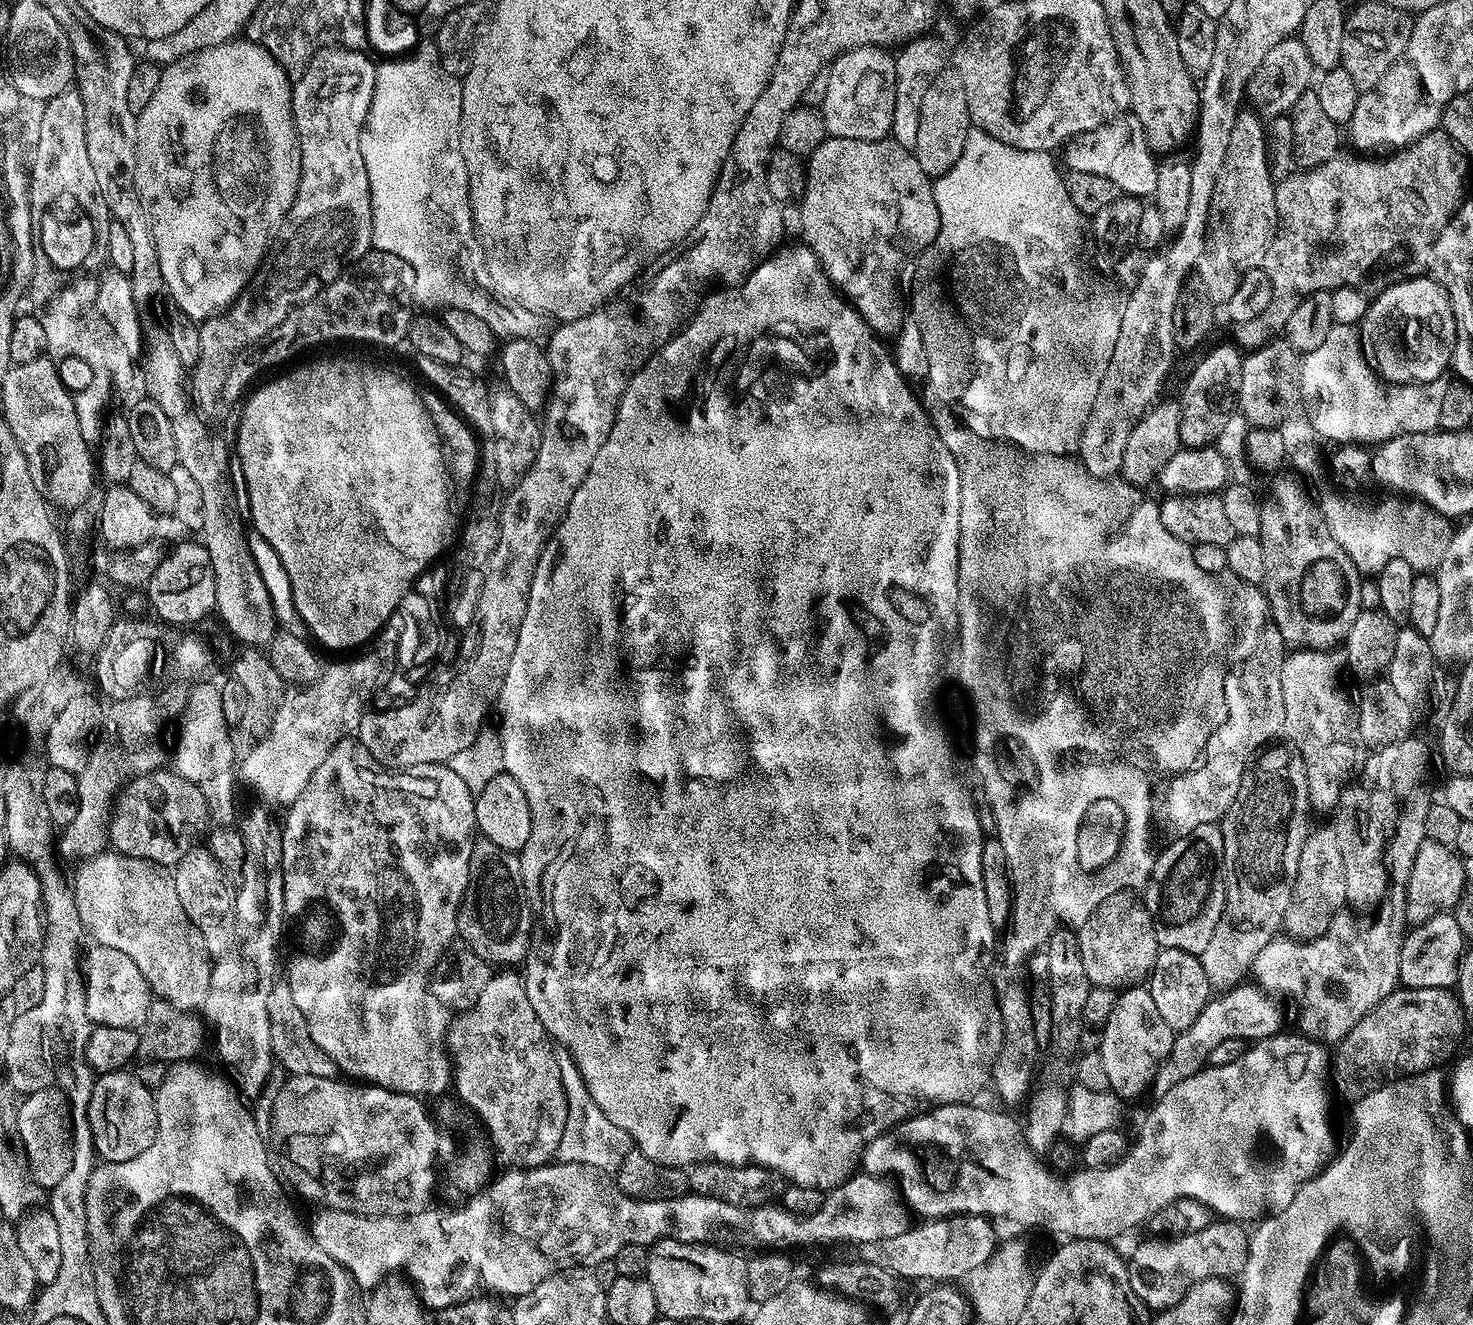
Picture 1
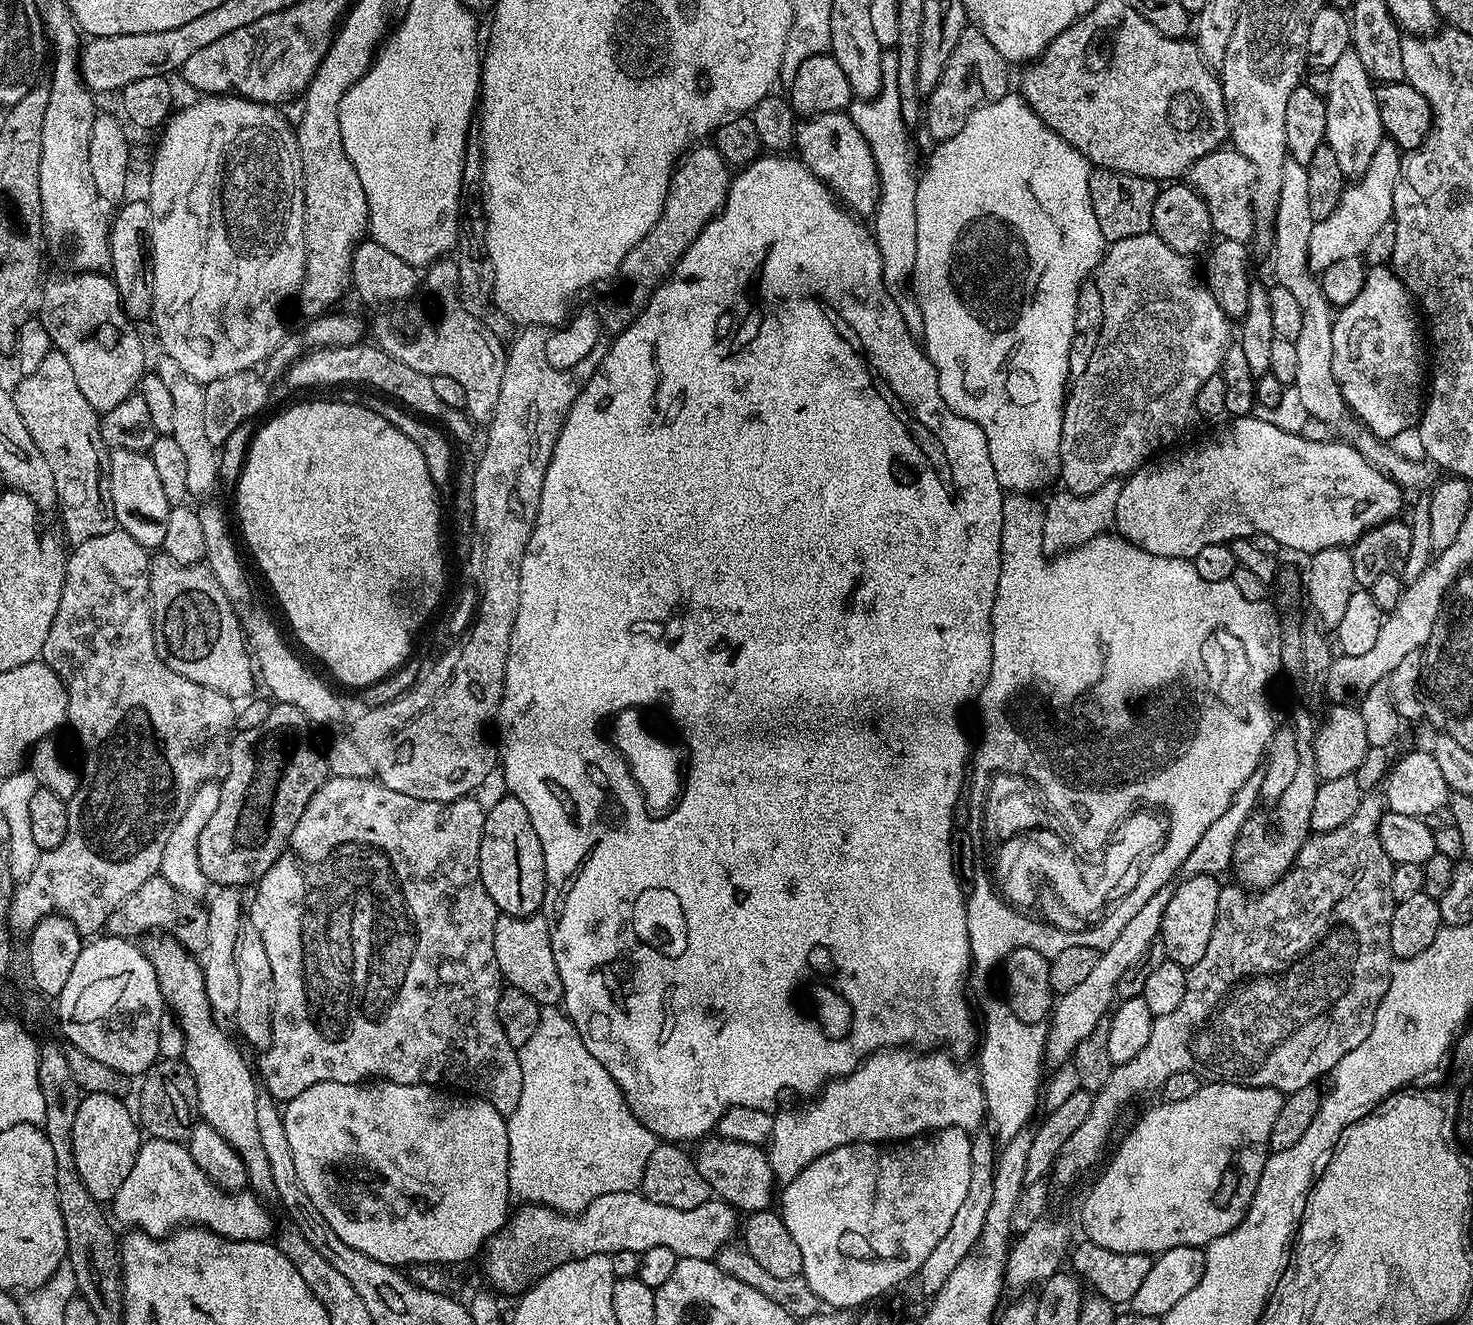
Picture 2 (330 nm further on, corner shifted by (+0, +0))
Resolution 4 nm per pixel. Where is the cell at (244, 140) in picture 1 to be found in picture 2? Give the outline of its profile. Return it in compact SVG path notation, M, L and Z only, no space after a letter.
M208 94L203 98L196 98L193 104L188 104L184 109L173 111L163 125L162 133L164 137L160 140L160 145L156 148L156 157L152 160L152 177L148 180L148 196L146 203L152 215L152 231L150 233L150 255L152 257L152 285L154 286L154 298L152 299L151 311L156 315L158 324L155 326L155 335L159 339L159 345L163 355L169 356L182 366L182 370L200 385L209 384L218 378L226 378L226 374L238 374L247 368L256 368L263 365L268 357L272 355L274 349L284 343L286 331L284 332L284 316L280 311L284 308L284 303L288 299L295 297L300 290L300 283L304 277L304 267L306 266L306 242L304 241L304 179L302 178L302 162L298 158L296 151L296 133L290 130L290 124L284 121L284 116L280 113L279 107L271 104L262 104L259 100L250 100L235 94Z

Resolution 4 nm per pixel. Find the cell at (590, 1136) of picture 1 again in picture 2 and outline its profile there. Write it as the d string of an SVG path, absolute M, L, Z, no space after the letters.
M556 1006L541 1007L538 1030L518 1049L522 1066L522 1098L508 1121L508 1195L520 1204L544 1204L558 1212L586 1210L602 1194L634 1192L646 1170L646 1158L654 1154L658 1138L626 1106L622 1090L610 1078L606 1066L582 1046L574 1022Z

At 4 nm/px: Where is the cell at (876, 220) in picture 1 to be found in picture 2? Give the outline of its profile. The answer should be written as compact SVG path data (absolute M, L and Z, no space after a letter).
M847 111L831 112L805 119L797 127L794 148L799 159L803 160L804 165L835 193L843 207L864 218L875 213L876 200L880 196L880 183L874 154L870 154L866 138L862 138L862 132L854 126Z

